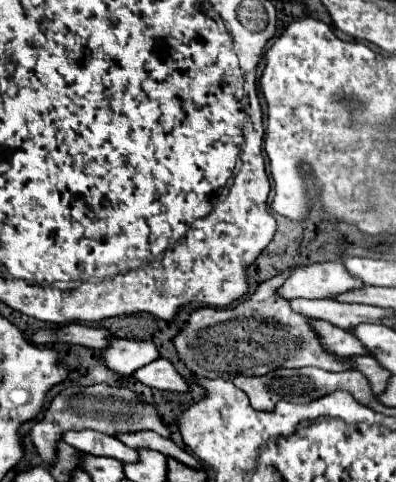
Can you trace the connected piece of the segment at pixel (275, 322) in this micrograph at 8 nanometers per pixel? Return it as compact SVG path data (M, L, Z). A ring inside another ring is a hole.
M291 270L259 284L259 288L235 308L199 308L189 316L187 328L175 336L179 358L199 378L225 378L231 380L239 372L243 376L263 376L277 368L317 366L331 372L353 368L351 360L341 360L327 352L317 338L311 318L291 310L289 300L277 294L279 286Z

